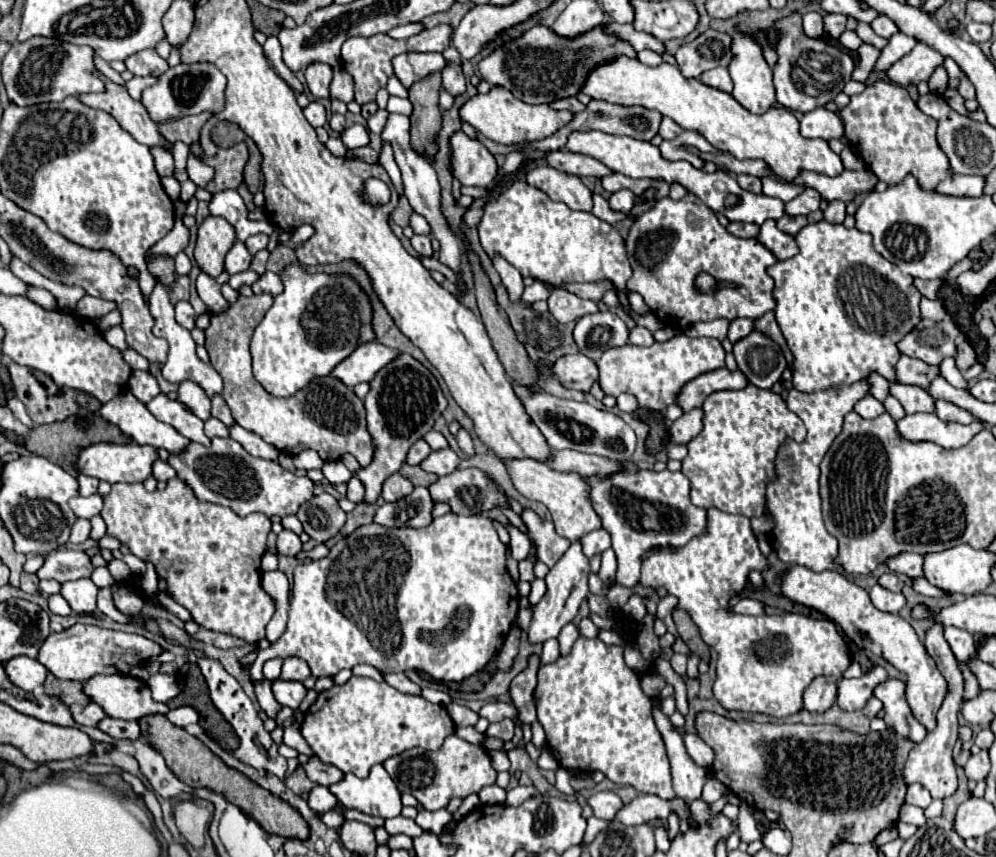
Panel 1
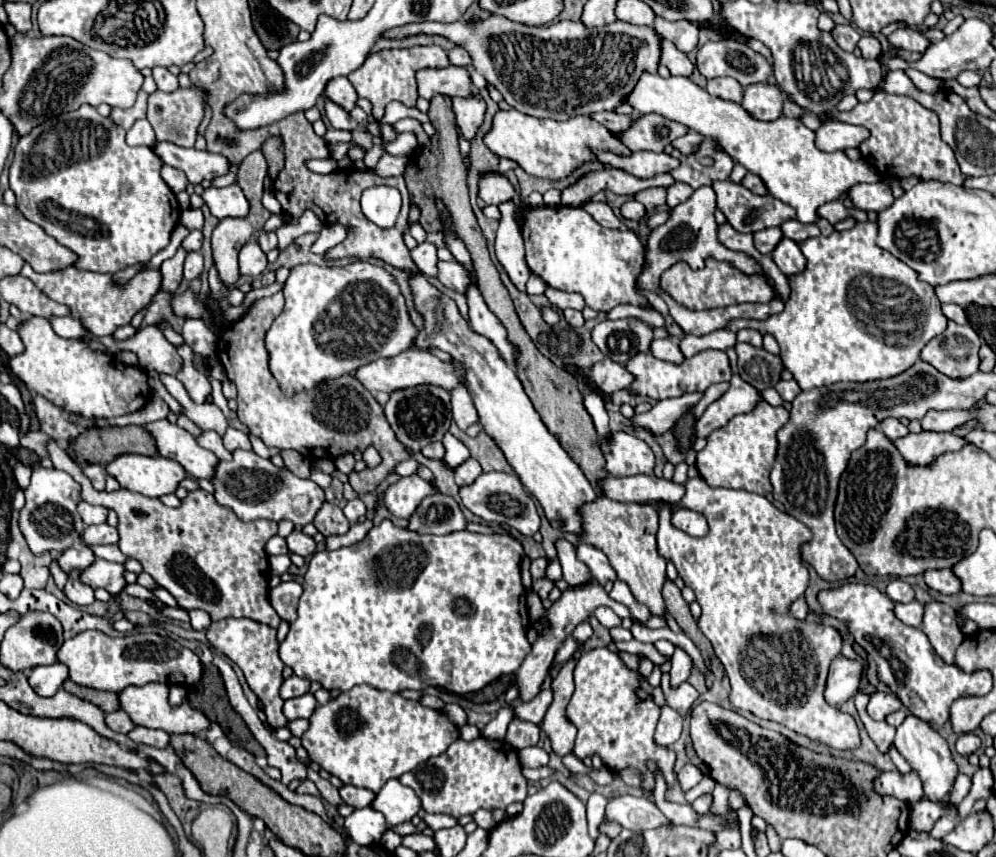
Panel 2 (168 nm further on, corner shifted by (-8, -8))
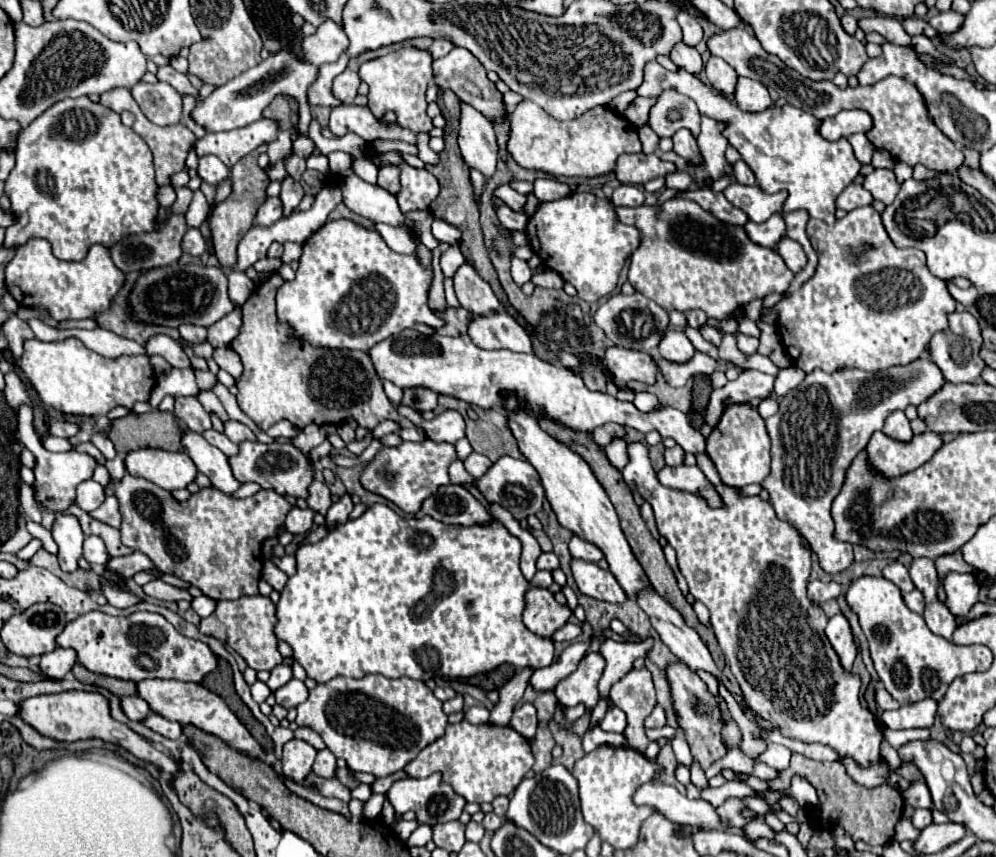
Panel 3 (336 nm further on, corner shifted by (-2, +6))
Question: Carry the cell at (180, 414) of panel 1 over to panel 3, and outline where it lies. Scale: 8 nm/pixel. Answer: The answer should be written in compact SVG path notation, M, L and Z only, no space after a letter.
M207 429L207 431L203 433L203 437L205 437L211 445L215 445L217 449L221 449L227 457L229 457L229 455L235 455L235 453L239 451L235 443L231 443L223 433L219 433L219 431L215 431L215 429Z

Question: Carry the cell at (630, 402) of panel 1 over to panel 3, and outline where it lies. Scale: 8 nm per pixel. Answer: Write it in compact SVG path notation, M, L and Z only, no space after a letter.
M635 393L635 407L639 409L639 411L651 411L651 409L655 409L657 407L657 397L653 395L653 393Z

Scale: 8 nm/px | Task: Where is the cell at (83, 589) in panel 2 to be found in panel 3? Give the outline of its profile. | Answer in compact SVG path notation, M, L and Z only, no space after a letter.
M59 513L53 523L53 539L59 545L59 565L63 571L71 573L77 571L79 557L81 557L81 545L83 545L83 531L79 527L79 521L73 515Z

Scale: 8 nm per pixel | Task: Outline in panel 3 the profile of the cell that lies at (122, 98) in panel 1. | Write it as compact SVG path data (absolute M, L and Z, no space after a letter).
M259 119L239 129L207 133L203 139L197 139L191 149L197 153L197 157L215 155L227 167L233 167L241 157L257 149L261 143L271 143L273 139L277 139L277 133L279 127L275 125L275 121Z

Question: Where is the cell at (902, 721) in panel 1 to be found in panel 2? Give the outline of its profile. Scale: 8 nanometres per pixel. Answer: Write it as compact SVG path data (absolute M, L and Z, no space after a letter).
M909 715L903 721L903 725L897 727L895 747L907 759L907 763L917 771L917 775L919 775L919 779L923 783L925 799L941 803L951 817L957 817L959 809L955 805L949 805L949 797L951 797L953 783L955 783L955 777L957 777L959 769L957 769L957 763L953 761L953 755L951 755L951 751L947 747L947 741L929 723L923 723L921 719Z

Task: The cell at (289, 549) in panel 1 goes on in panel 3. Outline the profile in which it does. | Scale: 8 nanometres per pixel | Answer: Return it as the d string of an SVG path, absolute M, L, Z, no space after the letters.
M293 507L289 513L287 513L287 519L285 519L285 529L293 535L307 535L309 529L313 527L313 511L311 509L299 509L299 507Z

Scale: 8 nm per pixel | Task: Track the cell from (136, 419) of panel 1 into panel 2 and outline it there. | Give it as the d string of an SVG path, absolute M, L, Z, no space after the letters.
M167 419L149 423L145 429L155 437L157 449L163 457L169 457L185 467L185 471L195 479L213 479L219 459L203 449L197 439L185 429L169 423Z

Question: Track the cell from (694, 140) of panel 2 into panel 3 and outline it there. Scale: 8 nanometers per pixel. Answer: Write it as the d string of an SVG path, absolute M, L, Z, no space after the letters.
M679 129L675 135L673 135L673 151L685 159L691 161L691 165L697 165L699 163L699 149L697 149L697 143L695 143L695 137L689 129Z

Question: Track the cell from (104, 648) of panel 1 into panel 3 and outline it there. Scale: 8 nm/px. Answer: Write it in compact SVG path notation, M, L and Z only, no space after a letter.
M101 611L85 613L67 623L57 637L57 645L75 649L77 661L85 669L127 681L159 677L199 683L217 667L217 657L205 643L185 637L163 615L149 611L137 611L129 617L111 617Z

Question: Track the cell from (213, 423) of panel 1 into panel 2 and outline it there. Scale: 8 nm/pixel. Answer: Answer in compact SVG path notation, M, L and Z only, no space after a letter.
M227 429L227 433L223 435L223 443L225 443L225 449L229 451L235 451L235 449L245 449L245 451L251 451L251 441L245 433L237 431L237 429Z

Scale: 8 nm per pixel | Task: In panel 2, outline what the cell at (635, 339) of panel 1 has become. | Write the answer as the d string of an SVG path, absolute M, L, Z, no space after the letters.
M655 339L651 343L651 353L657 359L669 361L669 363L683 363L685 355L679 349L679 343L675 339Z

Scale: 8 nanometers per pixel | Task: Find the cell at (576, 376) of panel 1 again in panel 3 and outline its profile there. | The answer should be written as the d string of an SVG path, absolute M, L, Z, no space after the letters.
M609 347L603 357L605 369L611 373L615 385L621 389L627 381L643 381L653 383L657 369L655 361L651 361L649 353L643 351L631 351L623 347Z

